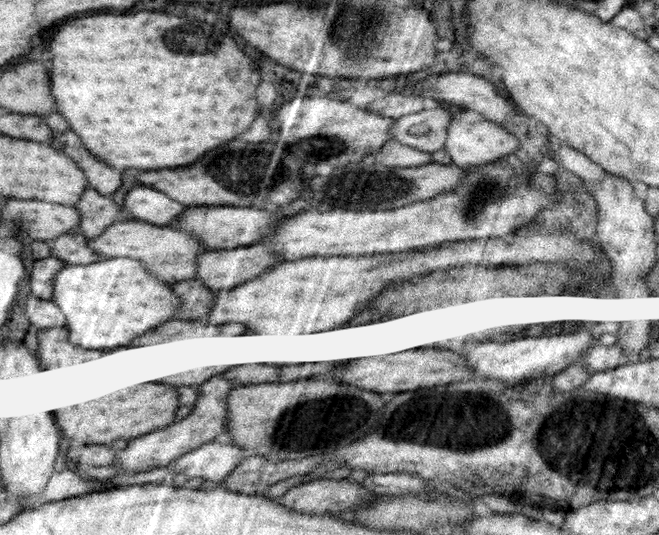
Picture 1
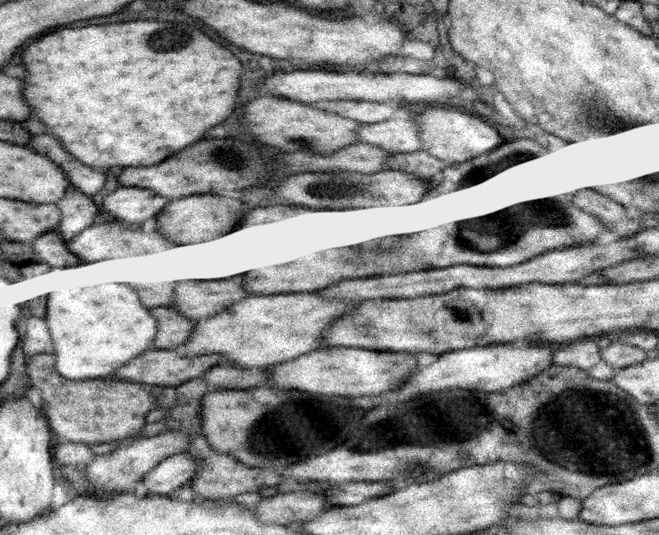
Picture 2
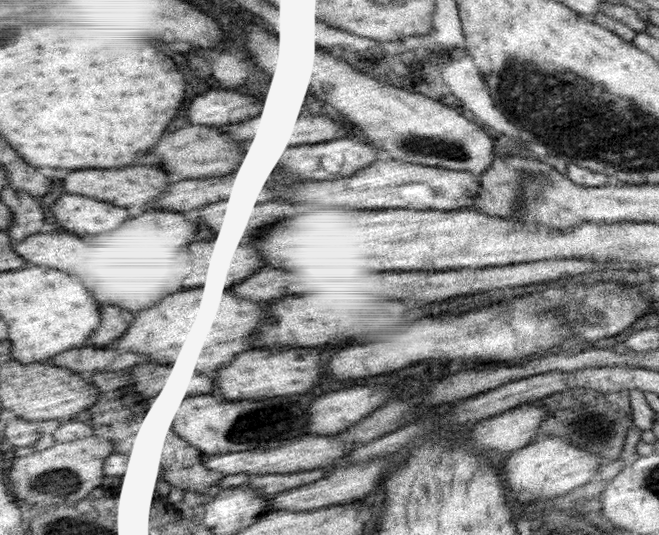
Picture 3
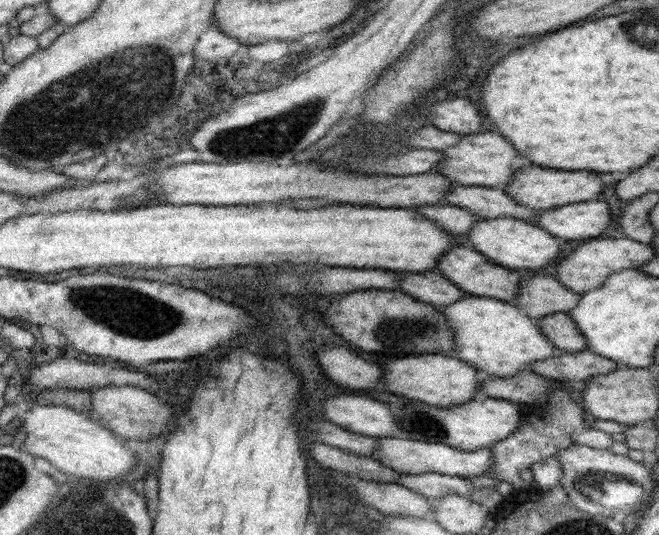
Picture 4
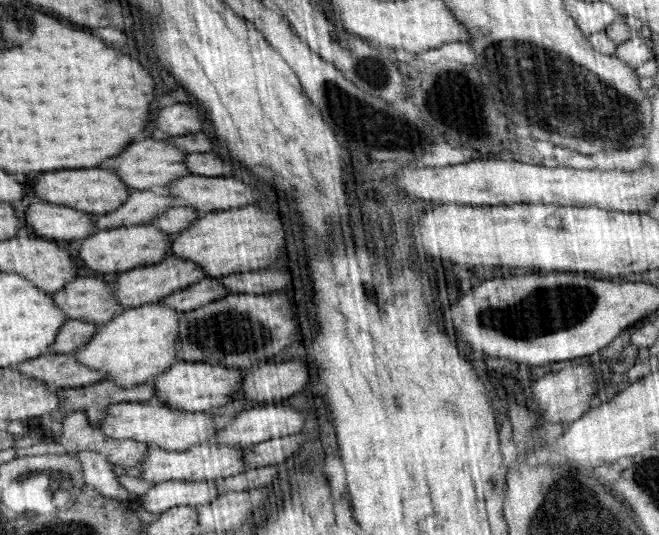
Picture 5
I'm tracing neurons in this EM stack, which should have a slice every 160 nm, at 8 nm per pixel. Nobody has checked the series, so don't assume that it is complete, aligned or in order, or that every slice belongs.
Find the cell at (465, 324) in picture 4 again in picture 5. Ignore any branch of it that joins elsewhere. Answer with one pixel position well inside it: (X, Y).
(136, 345)

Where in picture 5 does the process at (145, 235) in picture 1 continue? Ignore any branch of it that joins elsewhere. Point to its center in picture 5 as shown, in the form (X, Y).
(47, 267)

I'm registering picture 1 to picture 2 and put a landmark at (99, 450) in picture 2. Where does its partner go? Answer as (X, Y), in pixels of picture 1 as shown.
(98, 450)

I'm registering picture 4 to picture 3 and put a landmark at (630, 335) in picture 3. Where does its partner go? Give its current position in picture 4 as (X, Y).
(36, 333)

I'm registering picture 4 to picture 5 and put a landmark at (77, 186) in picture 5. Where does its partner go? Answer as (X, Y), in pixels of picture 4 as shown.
(581, 186)

